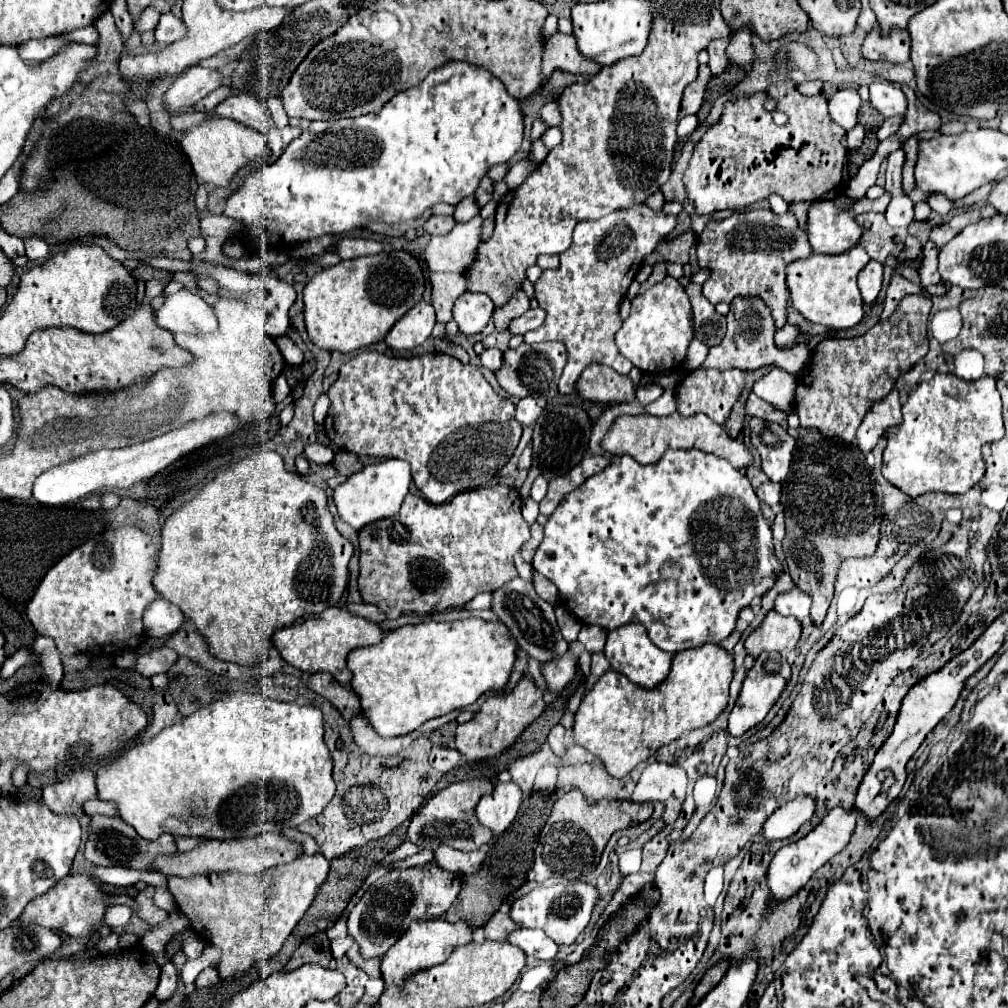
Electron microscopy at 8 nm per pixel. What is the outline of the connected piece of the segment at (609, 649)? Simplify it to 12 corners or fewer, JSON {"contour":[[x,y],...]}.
{"contour":[[640,623],[608,633],[604,655],[616,673],[656,687],[672,655]]}

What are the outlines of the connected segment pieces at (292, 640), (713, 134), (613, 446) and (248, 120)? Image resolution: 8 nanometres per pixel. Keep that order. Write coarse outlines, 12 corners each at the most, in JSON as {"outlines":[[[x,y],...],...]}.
{"outlines":[[[328,607],[276,631],[280,657],[348,685],[346,655],[384,639],[378,623]],[[824,93],[738,95],[696,143],[684,185],[698,215],[772,193],[832,201],[846,131]],[[706,415],[618,417],[610,455],[660,461],[668,449],[700,449],[752,463],[746,443]],[[248,95],[228,97],[214,109],[260,133],[270,129],[266,105]]]}

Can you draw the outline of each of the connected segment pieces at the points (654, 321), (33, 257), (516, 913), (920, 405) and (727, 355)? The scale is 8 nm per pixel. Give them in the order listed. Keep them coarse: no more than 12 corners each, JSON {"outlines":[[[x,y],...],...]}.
{"outlines":[[[672,277],[632,301],[616,333],[640,371],[680,367],[692,307]],[[38,237],[26,239],[30,261],[46,261],[50,247]],[[584,881],[536,887],[510,917],[572,945],[600,901]],[[936,373],[888,431],[882,475],[960,495],[1004,437],[994,377]],[[736,297],[702,367],[798,373],[808,355],[774,345],[764,301]]]}

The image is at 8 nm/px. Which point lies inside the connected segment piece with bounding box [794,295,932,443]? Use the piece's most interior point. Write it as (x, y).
(855, 373)

